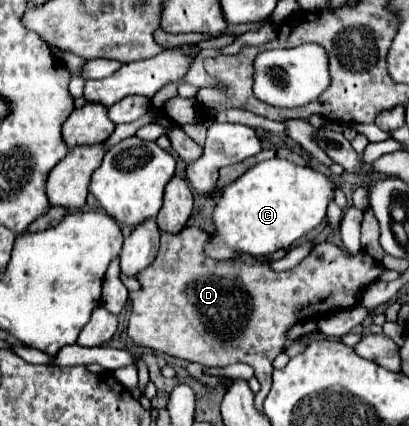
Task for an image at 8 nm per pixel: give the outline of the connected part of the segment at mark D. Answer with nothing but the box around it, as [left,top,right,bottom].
[128,227,384,409]

